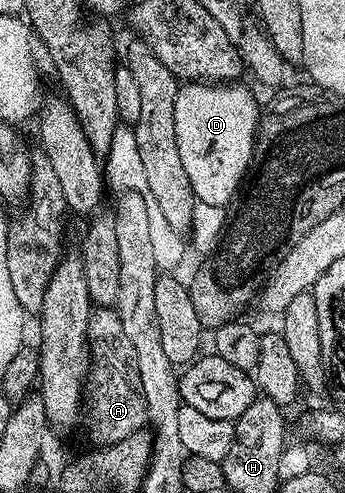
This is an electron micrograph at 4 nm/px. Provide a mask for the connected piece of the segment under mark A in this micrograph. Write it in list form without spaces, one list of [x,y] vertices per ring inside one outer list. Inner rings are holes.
[[[99,309],[92,314],[87,330],[87,348],[91,351],[91,370],[89,414],[85,423],[91,426],[93,444],[120,443],[125,441],[125,437],[133,437],[133,433],[144,430],[148,422],[145,397],[137,373],[137,357],[129,337],[125,337],[125,328],[121,326],[118,310]]]

